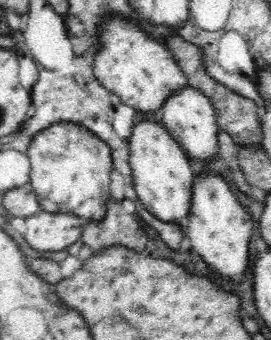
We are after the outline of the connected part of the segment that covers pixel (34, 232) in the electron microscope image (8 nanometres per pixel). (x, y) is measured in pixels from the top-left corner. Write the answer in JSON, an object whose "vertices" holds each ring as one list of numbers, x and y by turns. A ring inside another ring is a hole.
{"vertices":[[45,209,26,217,25,239,33,248,37,248,37,253,65,250,81,237,86,221,71,211]]}

